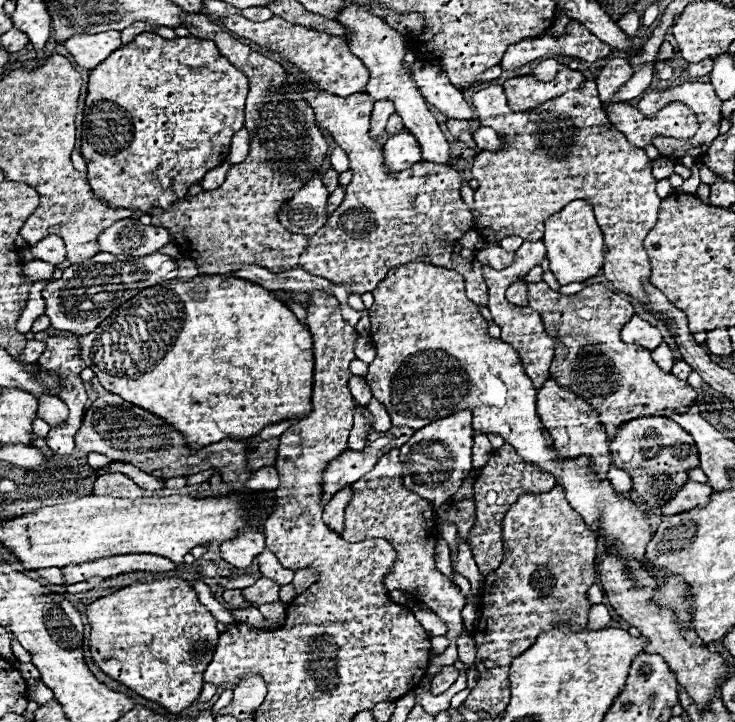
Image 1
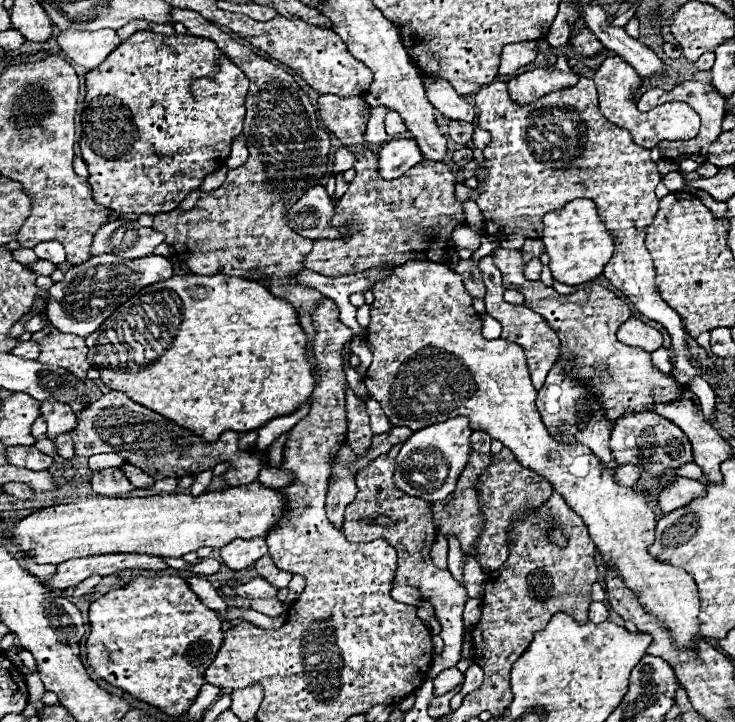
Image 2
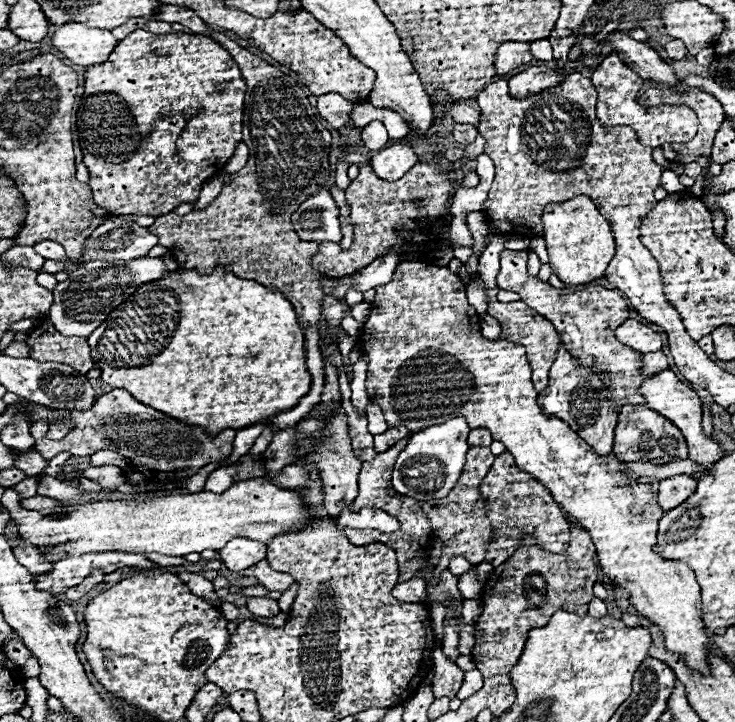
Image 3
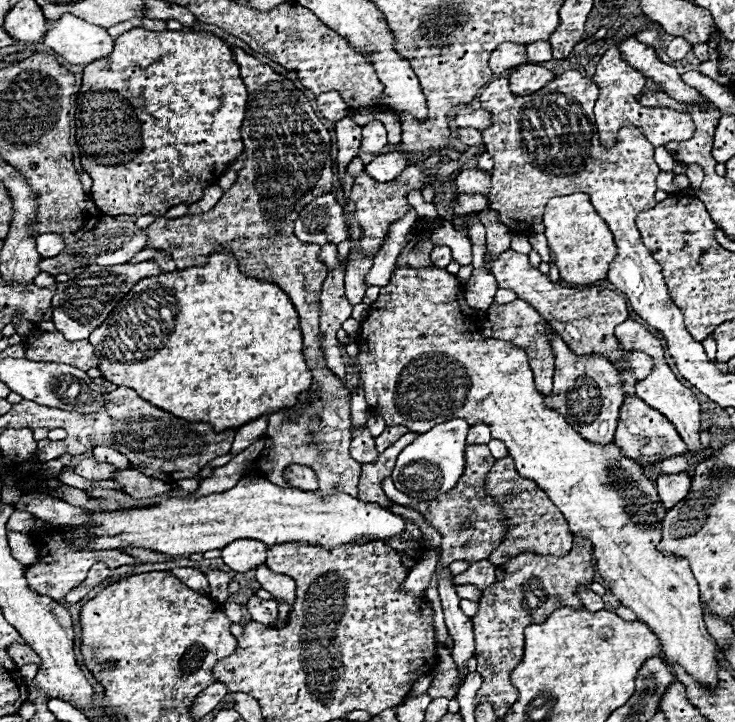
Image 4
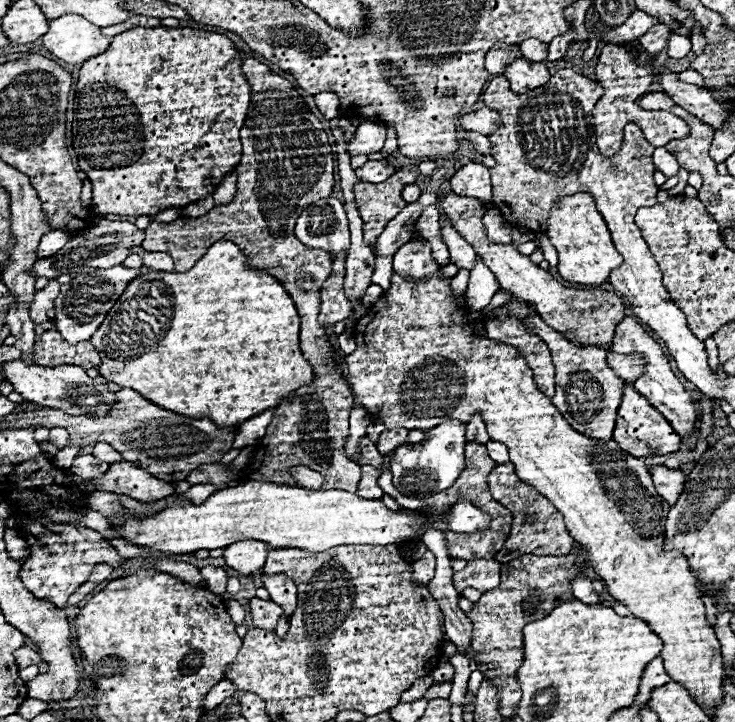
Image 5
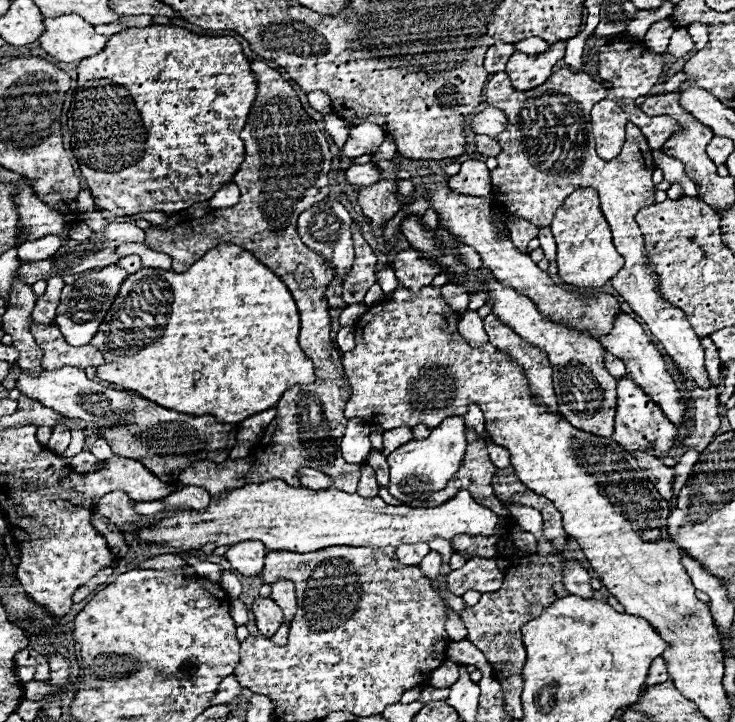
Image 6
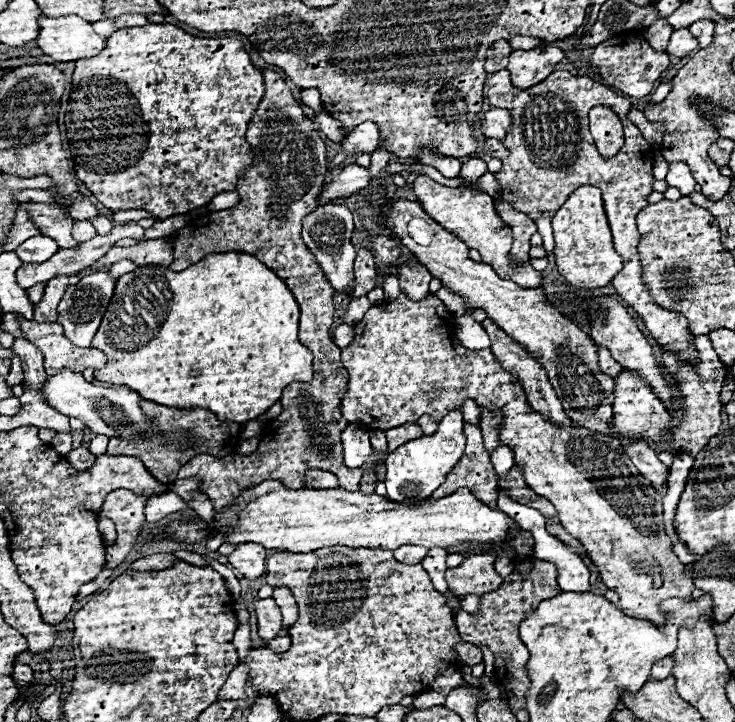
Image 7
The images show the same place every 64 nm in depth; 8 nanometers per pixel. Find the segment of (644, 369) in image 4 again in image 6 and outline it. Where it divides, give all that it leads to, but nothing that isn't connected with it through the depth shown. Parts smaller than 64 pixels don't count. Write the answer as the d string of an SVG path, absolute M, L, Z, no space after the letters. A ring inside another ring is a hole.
M606 352L604 356L606 356L606 358L604 358L604 364L606 364L608 372L612 372L612 374L614 374L618 380L620 380L622 376L628 376L628 370L626 370L626 366L624 366L624 362L622 362L620 358L612 356L610 352Z

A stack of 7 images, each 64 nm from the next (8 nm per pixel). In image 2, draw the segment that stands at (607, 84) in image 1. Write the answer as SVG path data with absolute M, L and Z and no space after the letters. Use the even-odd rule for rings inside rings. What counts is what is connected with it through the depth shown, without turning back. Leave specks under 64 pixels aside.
M620 56L606 58L604 64L596 70L594 82L600 96L600 112L608 118L608 122L628 130L632 134L632 140L642 148L654 148L660 140L678 140L680 132L684 130L684 136L680 140L690 140L698 134L700 118L698 114L684 102L667 102L657 106L652 112L640 112L636 108L636 102L632 100L632 88L640 86L640 76L632 66L628 66Z

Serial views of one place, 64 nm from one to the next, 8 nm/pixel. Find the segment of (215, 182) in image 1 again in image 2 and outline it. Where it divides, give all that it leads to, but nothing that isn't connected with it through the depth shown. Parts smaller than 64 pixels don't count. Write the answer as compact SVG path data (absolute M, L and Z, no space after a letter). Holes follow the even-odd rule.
M222 166L218 170L214 170L212 174L208 174L200 186L200 192L212 192L216 188L220 188L224 184L224 178L226 178L226 172L228 172L228 166Z

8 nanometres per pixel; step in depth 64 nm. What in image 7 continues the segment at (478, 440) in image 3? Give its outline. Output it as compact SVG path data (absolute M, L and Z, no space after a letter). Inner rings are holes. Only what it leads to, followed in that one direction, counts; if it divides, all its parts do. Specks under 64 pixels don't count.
M468 400L466 404L464 404L464 408L462 408L462 414L464 414L464 422L468 422L468 424L480 424L480 406L474 402L474 400Z

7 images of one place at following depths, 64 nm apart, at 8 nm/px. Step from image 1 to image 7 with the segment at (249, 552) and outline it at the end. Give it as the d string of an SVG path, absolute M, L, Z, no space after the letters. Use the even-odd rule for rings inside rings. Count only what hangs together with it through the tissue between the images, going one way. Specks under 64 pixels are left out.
M244 542L234 548L234 552L228 556L228 562L248 580L260 578L264 574L264 558L266 558L266 548L262 544L254 542Z

